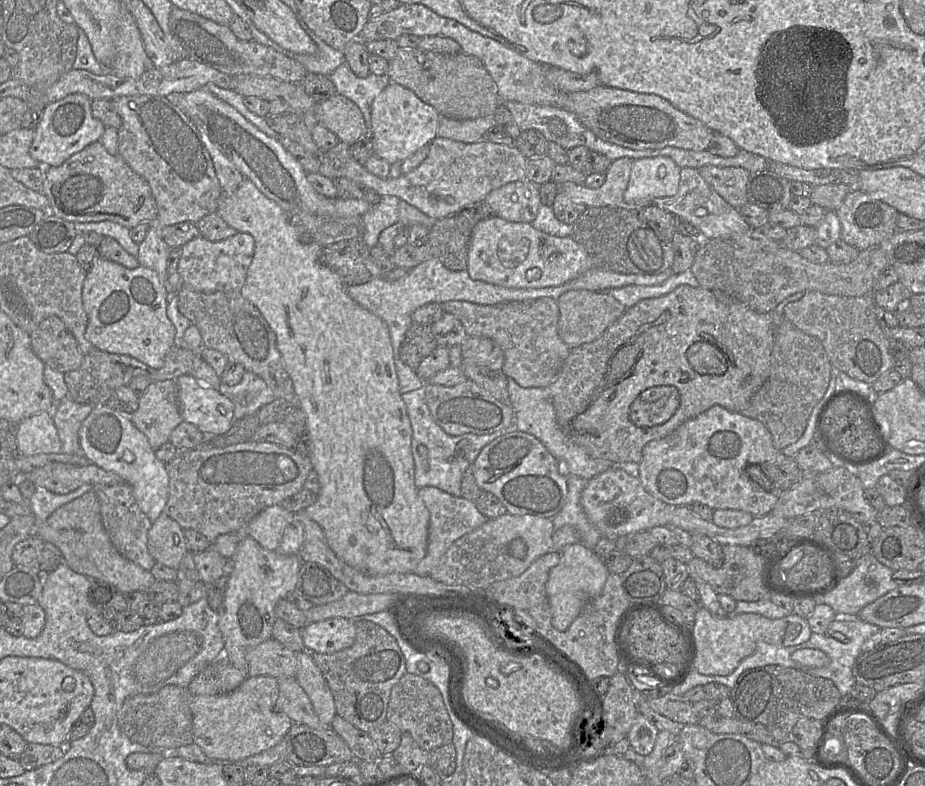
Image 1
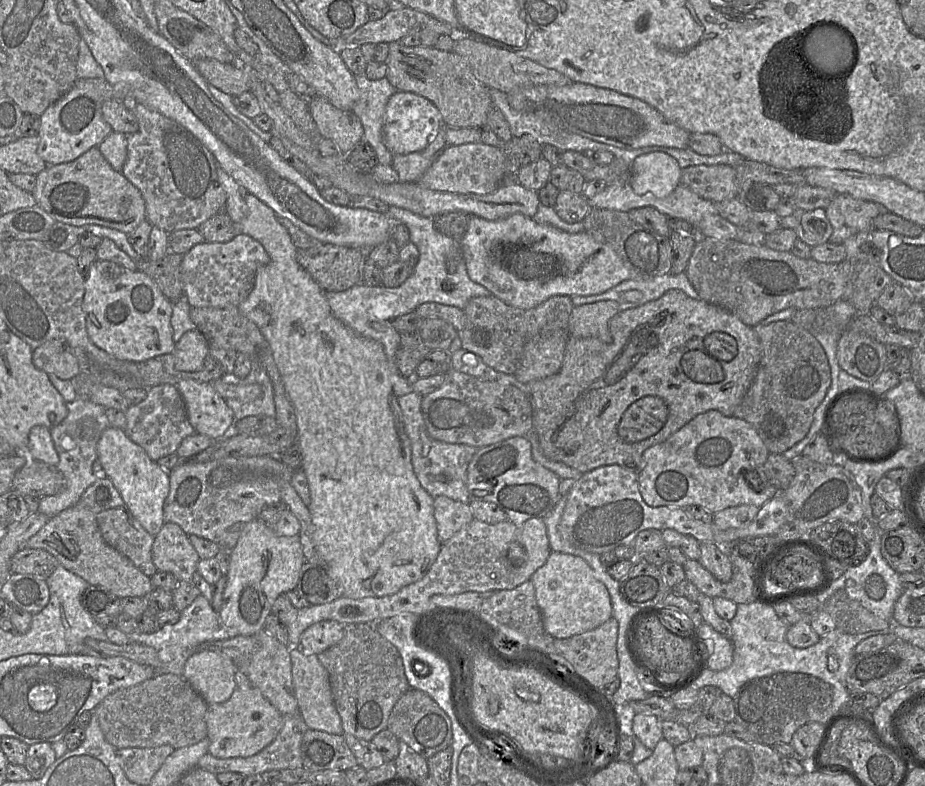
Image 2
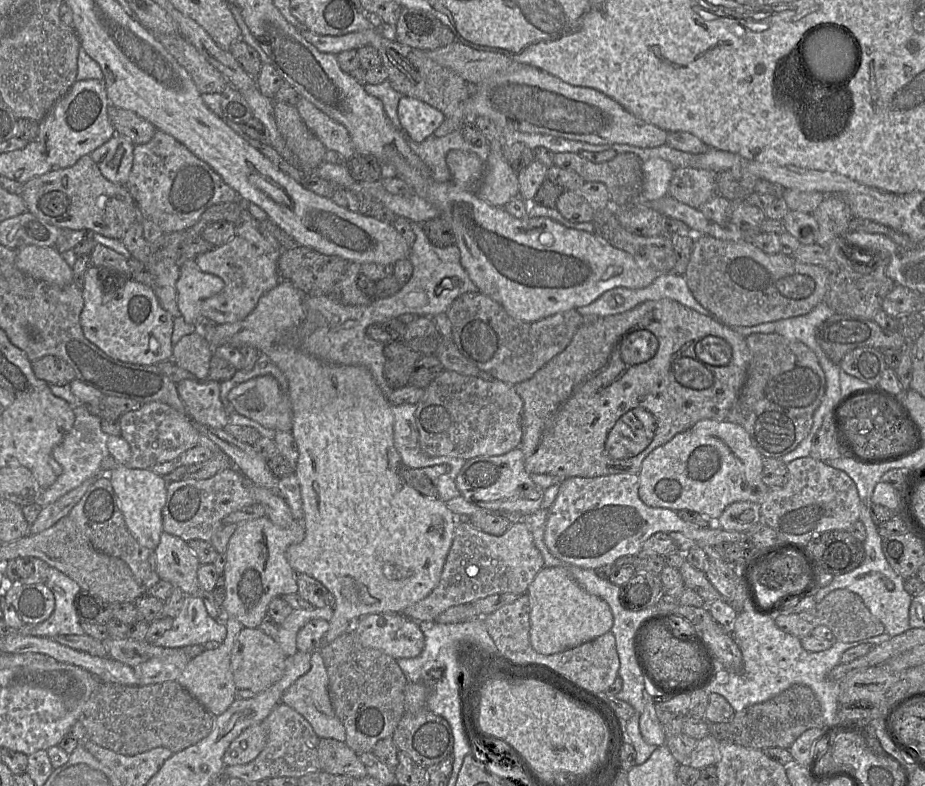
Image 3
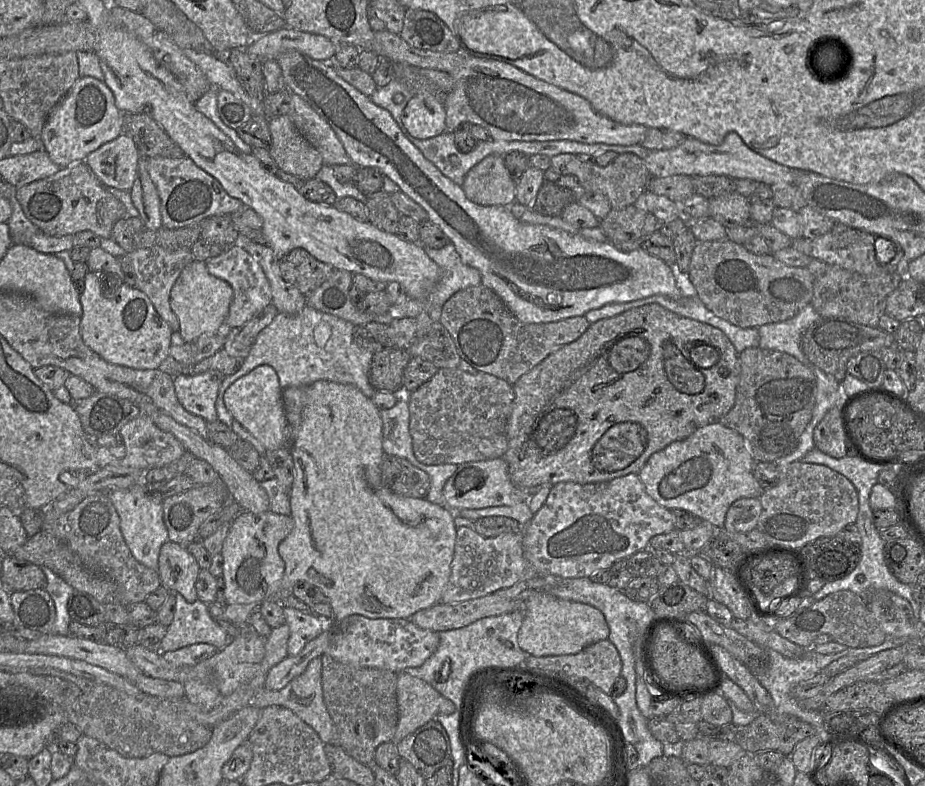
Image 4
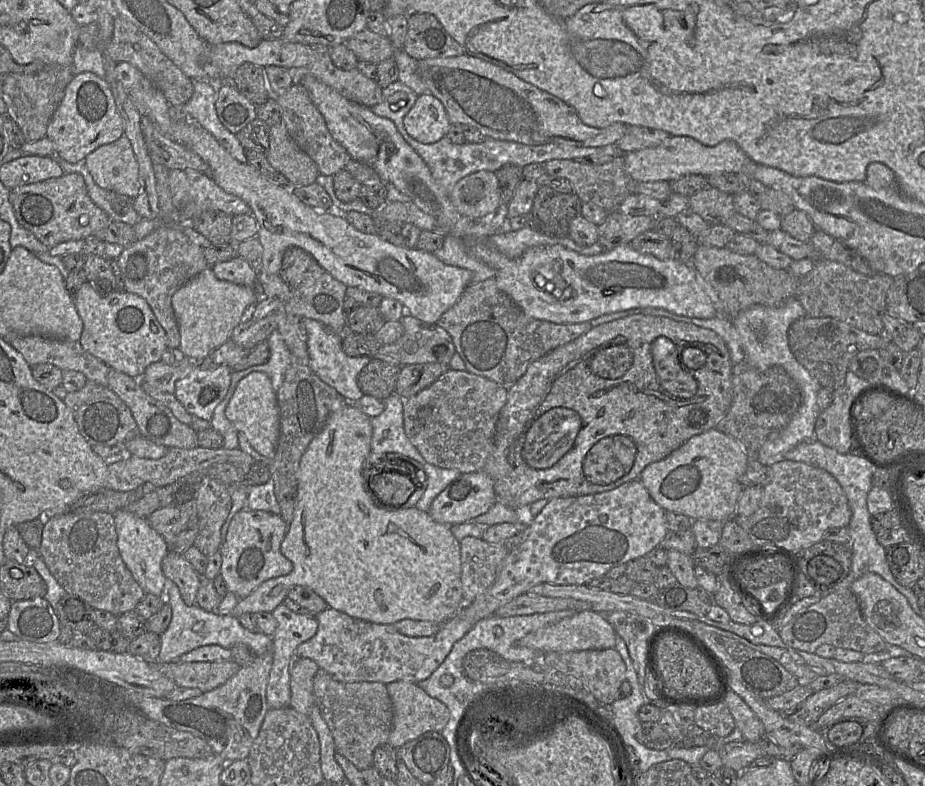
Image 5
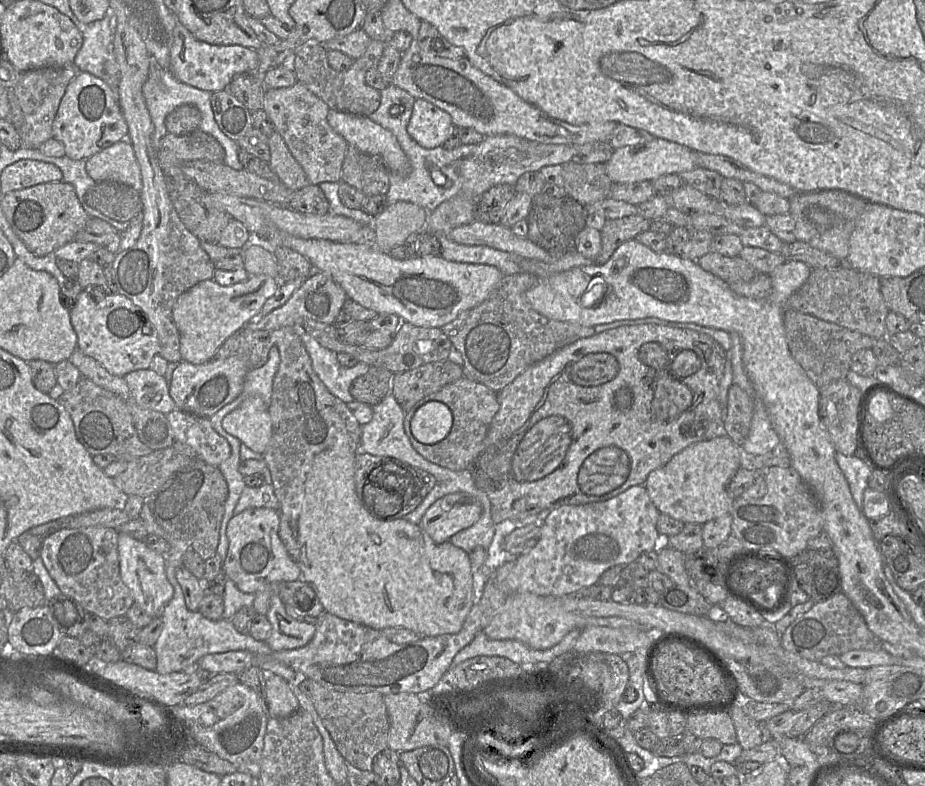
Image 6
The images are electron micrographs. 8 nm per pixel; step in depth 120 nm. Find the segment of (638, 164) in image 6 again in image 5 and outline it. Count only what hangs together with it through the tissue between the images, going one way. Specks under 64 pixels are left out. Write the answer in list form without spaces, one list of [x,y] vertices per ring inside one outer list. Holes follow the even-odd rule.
[[[670,136],[657,146],[623,154],[627,173],[638,183],[649,181],[674,181],[689,175],[708,177],[716,173],[742,174],[747,164],[753,162],[739,146],[725,140],[714,147],[708,147],[687,136]]]

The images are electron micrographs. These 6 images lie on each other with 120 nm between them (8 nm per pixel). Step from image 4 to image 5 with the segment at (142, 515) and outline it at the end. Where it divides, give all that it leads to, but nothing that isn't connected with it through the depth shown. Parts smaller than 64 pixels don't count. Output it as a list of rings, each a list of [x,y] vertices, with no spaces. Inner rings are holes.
[[[126,509],[117,510],[113,515],[117,546],[126,567],[145,594],[164,596],[166,577],[162,572],[162,560],[169,552],[165,538],[149,525],[147,518],[138,517]]]

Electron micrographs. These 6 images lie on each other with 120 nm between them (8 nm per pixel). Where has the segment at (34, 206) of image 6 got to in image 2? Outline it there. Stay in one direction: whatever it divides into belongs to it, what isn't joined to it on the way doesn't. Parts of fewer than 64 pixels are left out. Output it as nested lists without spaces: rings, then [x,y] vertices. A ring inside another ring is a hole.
[[[96,146],[70,162],[48,165],[36,175],[32,194],[37,205],[56,221],[74,226],[96,224],[129,235],[146,219],[145,201],[139,189],[111,166]]]

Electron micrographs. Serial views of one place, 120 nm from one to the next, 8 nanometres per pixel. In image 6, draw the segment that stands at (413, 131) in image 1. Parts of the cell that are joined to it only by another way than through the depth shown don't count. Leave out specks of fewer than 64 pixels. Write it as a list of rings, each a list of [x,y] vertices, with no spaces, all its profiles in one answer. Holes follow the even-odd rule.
[[[424,99],[414,101],[407,132],[420,146],[427,149],[442,146],[452,128],[451,116],[446,111]]]

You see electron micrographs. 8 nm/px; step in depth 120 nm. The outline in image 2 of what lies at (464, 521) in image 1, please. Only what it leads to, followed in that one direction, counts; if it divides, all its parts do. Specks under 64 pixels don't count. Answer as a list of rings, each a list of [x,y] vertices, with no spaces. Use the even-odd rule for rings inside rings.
[[[445,495],[434,497],[433,506],[440,543],[448,541],[474,519],[469,504],[453,500]]]

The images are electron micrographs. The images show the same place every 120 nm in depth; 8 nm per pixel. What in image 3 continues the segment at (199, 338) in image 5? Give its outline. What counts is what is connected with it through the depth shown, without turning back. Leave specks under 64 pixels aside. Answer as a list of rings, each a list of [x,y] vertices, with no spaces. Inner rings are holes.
[[[194,259],[180,261],[180,274],[176,282],[176,299],[179,311],[189,324],[203,324],[201,303],[220,293],[223,280],[199,269]]]

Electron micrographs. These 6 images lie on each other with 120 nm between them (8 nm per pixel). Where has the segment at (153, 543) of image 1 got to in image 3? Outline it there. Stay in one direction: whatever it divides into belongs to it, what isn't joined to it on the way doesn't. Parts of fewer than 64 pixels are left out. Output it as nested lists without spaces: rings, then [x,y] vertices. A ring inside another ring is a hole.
[[[163,531],[154,552],[160,579],[169,581],[187,596],[199,593],[197,572],[200,562],[188,542]]]

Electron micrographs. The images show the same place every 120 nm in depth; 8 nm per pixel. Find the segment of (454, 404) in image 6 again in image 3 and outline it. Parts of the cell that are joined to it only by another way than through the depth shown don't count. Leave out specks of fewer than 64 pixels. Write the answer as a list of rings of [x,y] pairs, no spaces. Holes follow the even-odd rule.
[[[443,370],[424,389],[416,406],[420,447],[430,457],[469,460],[478,456],[502,455],[520,446],[524,404],[512,384]]]

